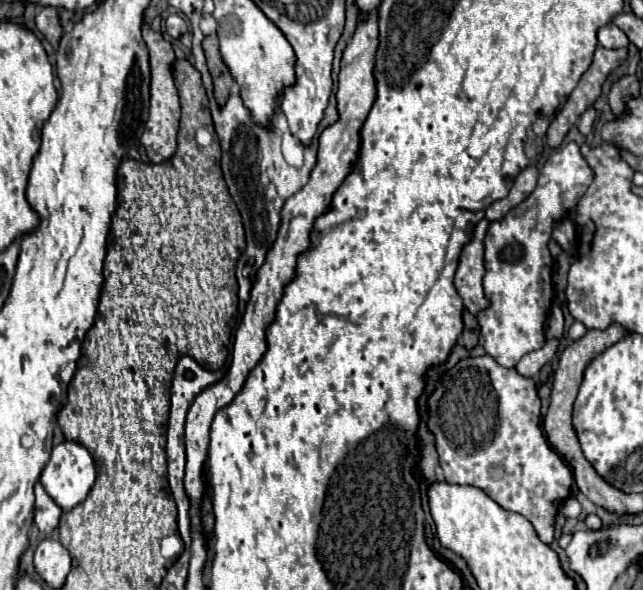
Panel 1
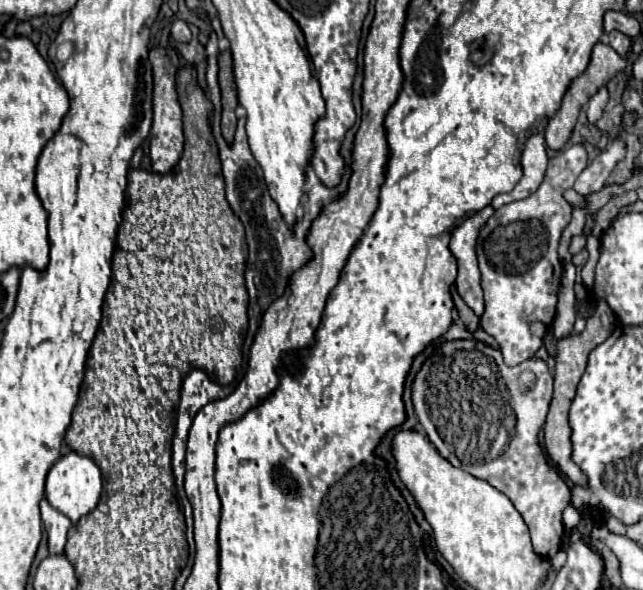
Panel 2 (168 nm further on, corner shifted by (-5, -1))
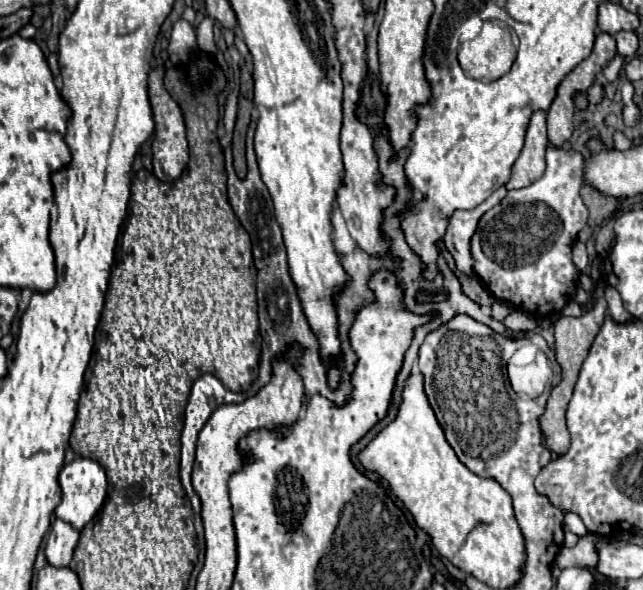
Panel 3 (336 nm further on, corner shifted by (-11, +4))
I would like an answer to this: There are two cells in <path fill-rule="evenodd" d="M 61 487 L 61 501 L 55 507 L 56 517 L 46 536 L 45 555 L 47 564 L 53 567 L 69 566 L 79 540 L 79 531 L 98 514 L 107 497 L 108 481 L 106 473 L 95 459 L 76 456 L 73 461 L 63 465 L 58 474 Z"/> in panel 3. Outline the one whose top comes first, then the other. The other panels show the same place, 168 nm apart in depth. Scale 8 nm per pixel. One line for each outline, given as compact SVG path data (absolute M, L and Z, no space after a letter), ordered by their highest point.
M76 456L73 461L63 465L58 474L58 484L61 487L61 501L55 507L54 516L68 521L72 527L81 531L103 507L108 492L106 473L95 459Z
M55 518L46 536L45 555L47 564L53 567L69 566L79 540L79 531L68 521Z

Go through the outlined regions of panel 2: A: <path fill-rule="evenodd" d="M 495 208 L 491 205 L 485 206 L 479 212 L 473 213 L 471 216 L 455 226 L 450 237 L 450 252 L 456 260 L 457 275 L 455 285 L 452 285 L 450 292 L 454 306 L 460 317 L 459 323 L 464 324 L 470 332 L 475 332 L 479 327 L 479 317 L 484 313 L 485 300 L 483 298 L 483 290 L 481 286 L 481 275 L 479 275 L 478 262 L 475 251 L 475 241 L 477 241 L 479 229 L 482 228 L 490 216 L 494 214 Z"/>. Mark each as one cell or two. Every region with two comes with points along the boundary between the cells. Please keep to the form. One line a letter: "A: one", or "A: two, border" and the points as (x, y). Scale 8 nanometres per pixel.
A: two, border (455, 285), (457, 294), (479, 316)

